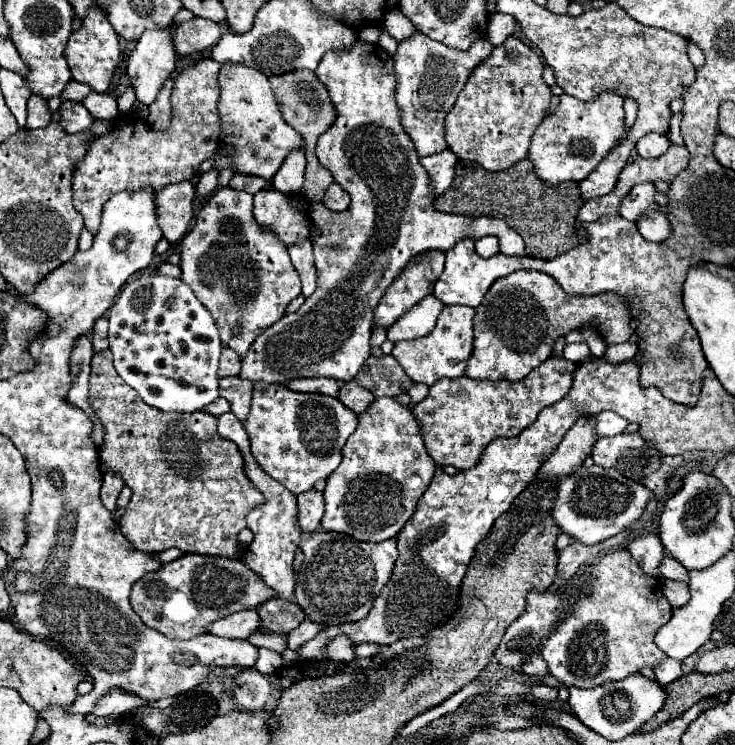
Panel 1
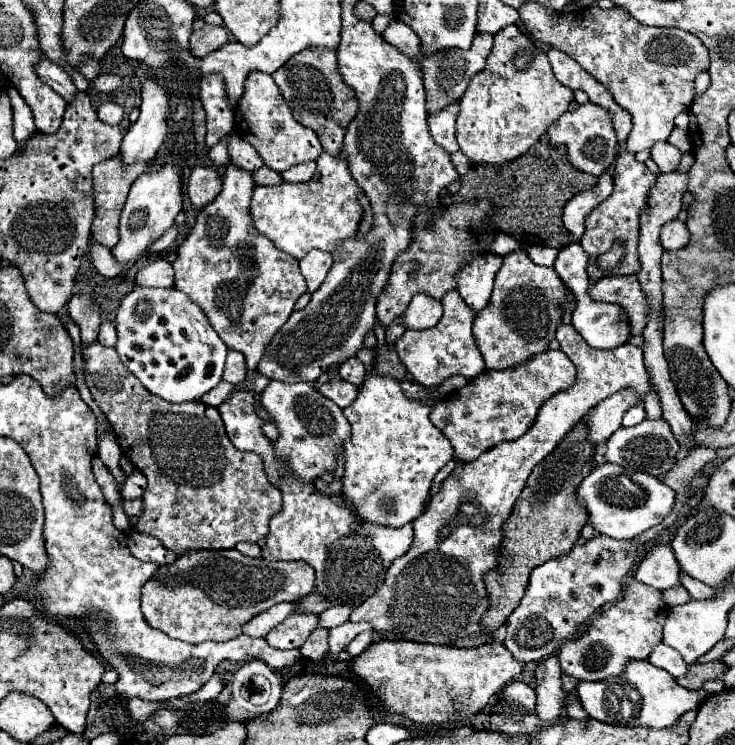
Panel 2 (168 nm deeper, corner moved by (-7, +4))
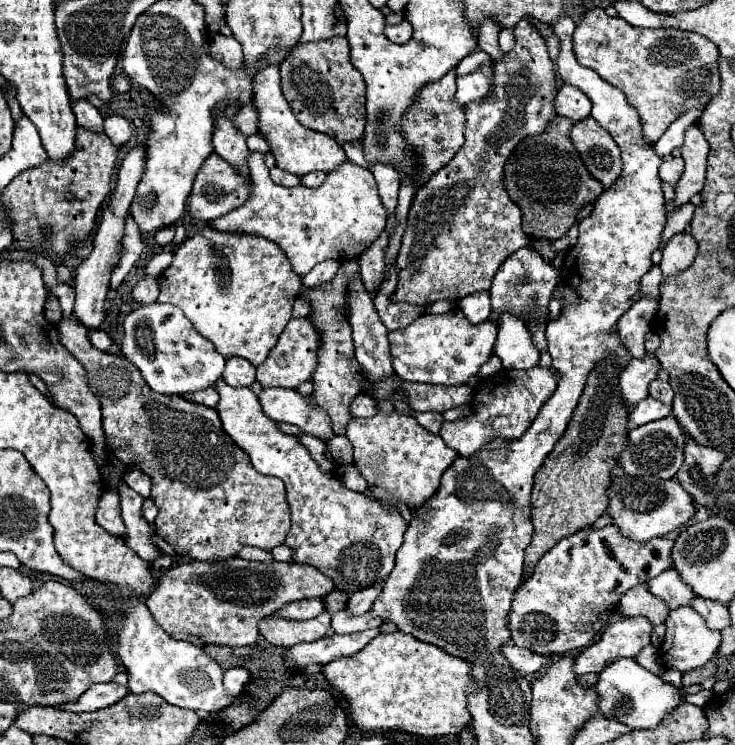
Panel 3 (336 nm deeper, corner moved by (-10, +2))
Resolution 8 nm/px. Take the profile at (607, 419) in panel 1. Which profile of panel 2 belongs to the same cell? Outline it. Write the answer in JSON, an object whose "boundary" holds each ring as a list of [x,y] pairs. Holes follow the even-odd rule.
{"boundary":[[[635,404],[633,408],[629,408],[629,410],[625,412],[625,416],[623,416],[623,426],[637,426],[637,424],[643,422],[645,418],[647,418],[647,414],[645,414],[643,404]]]}

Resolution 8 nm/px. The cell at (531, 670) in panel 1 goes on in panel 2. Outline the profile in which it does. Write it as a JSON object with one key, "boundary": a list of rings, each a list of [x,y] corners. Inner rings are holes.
{"boundary":[[[553,654],[547,660],[541,660],[535,672],[535,692],[537,692],[537,706],[535,714],[551,724],[559,724],[565,718],[565,698],[567,692],[561,688],[561,666],[559,658]]]}

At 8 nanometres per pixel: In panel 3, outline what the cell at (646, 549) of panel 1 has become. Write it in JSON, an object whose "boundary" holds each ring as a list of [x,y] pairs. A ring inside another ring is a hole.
{"boundary":[[[670,566],[668,570],[664,570],[662,574],[658,574],[656,578],[652,578],[648,584],[648,590],[666,600],[670,608],[678,608],[678,606],[688,606],[690,600],[694,598],[694,592],[690,590],[690,586],[686,586],[682,582],[682,578],[678,578],[678,572]]]}

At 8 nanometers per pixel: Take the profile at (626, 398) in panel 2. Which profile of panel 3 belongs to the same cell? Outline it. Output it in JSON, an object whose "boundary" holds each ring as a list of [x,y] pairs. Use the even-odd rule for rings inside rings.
{"boundary":[[[646,354],[642,360],[630,360],[630,364],[620,374],[620,398],[626,410],[632,410],[640,400],[648,396],[648,384],[656,378],[658,370],[660,362],[650,354]]]}

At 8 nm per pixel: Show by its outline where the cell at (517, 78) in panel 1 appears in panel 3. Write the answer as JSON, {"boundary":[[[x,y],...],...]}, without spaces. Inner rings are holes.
{"boundary":[[[520,20],[512,32],[516,38],[514,50],[494,64],[490,94],[464,106],[464,146],[456,158],[418,188],[412,200],[408,228],[396,260],[398,284],[390,302],[456,302],[472,292],[490,290],[500,264],[512,252],[530,244],[520,226],[522,212],[502,186],[502,170],[522,138],[540,134],[546,122],[558,116],[554,114],[558,86],[546,42],[536,28],[528,20]]]}

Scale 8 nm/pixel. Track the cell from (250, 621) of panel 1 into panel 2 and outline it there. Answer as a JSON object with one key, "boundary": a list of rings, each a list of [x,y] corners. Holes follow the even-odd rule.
{"boundary":[[[283,602],[283,604],[275,604],[273,608],[261,612],[259,616],[255,616],[251,622],[247,622],[243,626],[243,634],[251,636],[251,638],[265,638],[277,624],[281,624],[287,616],[291,616],[295,612],[295,602]]]}

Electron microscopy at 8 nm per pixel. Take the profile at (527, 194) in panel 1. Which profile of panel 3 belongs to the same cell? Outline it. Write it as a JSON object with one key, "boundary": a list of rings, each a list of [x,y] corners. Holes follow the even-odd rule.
{"boundary":[[[558,116],[542,136],[530,136],[522,140],[510,154],[504,166],[504,188],[522,210],[522,230],[532,240],[562,238],[576,222],[580,210],[592,204],[604,190],[604,186],[586,170],[580,154],[570,142],[570,118]]]}

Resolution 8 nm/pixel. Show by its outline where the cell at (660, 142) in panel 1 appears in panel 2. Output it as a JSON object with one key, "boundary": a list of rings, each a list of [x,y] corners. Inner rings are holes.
{"boundary":[[[659,142],[651,148],[651,160],[659,166],[661,172],[675,172],[681,162],[681,150],[669,142]]]}

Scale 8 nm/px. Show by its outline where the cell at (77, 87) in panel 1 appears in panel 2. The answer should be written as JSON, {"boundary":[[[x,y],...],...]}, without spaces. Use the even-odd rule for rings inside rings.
{"boundary":[[[101,74],[93,80],[93,88],[101,94],[113,94],[121,86],[121,78],[115,74]]]}

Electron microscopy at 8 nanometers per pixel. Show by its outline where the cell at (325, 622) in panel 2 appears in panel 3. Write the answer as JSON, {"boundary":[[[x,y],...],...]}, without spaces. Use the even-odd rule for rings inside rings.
{"boundary":[[[376,584],[376,586],[370,586],[370,588],[366,588],[366,590],[356,592],[354,596],[350,596],[350,602],[348,602],[348,606],[346,606],[346,612],[352,614],[352,616],[362,616],[362,614],[366,614],[366,612],[372,608],[372,604],[374,604],[376,596],[380,594],[380,590],[382,590],[382,584]]]}

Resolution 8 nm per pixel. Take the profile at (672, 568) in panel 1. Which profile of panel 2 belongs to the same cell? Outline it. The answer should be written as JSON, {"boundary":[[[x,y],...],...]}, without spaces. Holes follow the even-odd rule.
{"boundary":[[[681,576],[681,584],[687,588],[687,592],[691,594],[691,600],[707,600],[707,598],[715,598],[713,588],[707,588],[705,584],[699,584],[697,580],[691,580],[691,576]]]}

